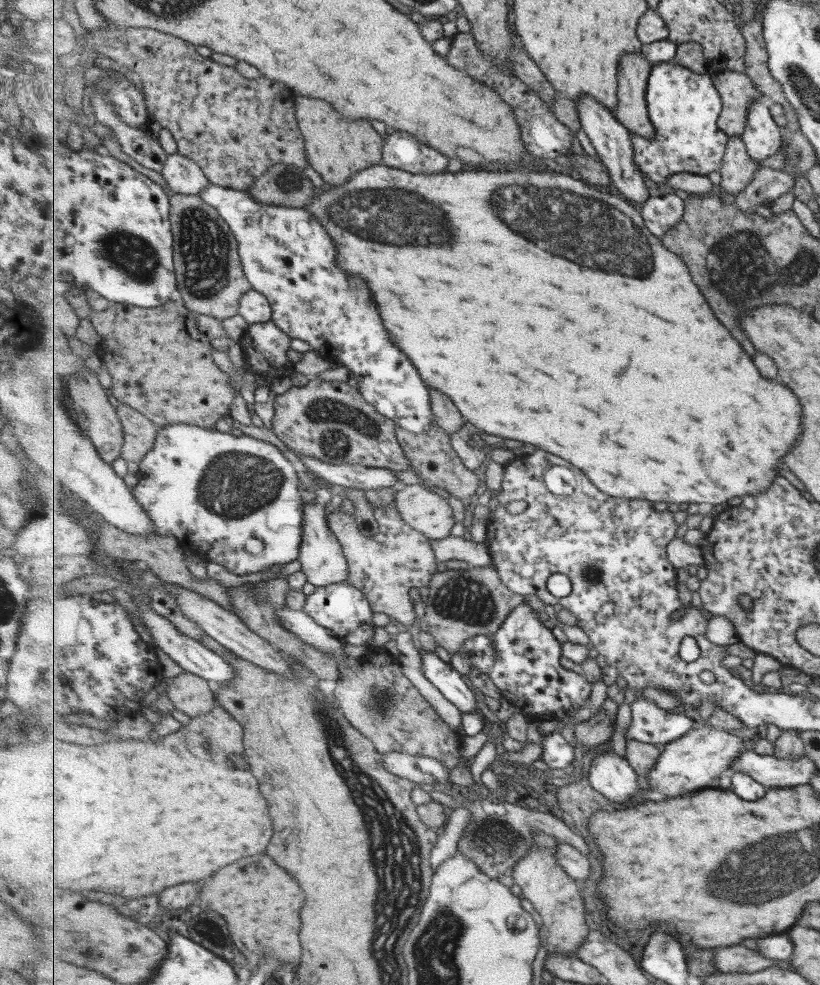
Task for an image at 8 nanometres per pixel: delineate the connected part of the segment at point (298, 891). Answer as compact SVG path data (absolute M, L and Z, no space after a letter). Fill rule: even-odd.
M269 856L243 858L215 874L215 878L203 886L201 906L223 914L229 922L233 942L257 968L261 948L269 948L279 958L299 964L301 954L301 910L307 902L305 890L285 868L275 864Z

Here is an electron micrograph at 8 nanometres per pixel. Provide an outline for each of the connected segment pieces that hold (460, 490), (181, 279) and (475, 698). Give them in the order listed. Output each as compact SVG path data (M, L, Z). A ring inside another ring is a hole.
M435 424L433 427L425 429L423 433L415 433L397 425L397 435L405 450L405 456L409 460L409 469L417 472L425 487L436 486L446 489L451 495L460 499L477 494L481 480L477 478L477 474L473 470L469 470L465 466L459 453L453 447L451 434L444 428Z
M175 193L174 195L170 196L170 204L172 230L174 234L174 264L177 266L176 278L178 279L178 290L181 294L181 298L184 300L185 306L191 311L195 311L201 315L214 316L219 320L227 320L227 318L233 318L233 316L239 315L240 302L243 295L253 289L253 286L245 274L242 259L240 258L238 240L236 239L234 231L231 230L230 226L227 224L227 221L222 217L222 214L219 213L214 206L211 206L209 203L203 201L201 195L185 195Z
M421 650L423 658L423 674L427 677L455 706L463 713L482 709L480 694L473 691L463 680L462 674L445 663L435 652Z

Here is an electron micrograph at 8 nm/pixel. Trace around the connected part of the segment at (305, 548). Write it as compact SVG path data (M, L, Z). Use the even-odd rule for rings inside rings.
M312 485L314 495L311 495L305 506L305 524L303 524L303 544L301 544L300 562L301 570L307 574L307 581L317 587L330 586L330 584L348 581L350 578L349 566L342 543L327 526L325 516L333 506L330 503L331 490L322 486ZM328 504L328 505L327 505Z

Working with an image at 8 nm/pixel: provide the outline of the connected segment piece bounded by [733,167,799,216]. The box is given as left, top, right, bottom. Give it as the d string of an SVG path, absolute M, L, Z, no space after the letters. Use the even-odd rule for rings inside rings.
M760 168L751 184L737 196L733 203L743 212L747 212L747 216L756 214L759 204L773 202L785 196L787 192L792 193L798 177L783 168Z

